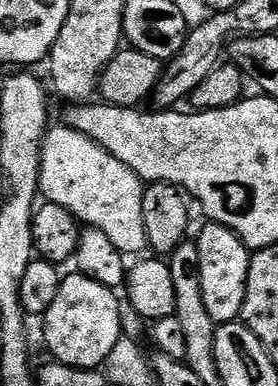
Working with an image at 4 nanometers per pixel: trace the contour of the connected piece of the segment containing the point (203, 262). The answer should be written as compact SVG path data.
M207 222L205 226L196 236L200 253L200 289L204 297L204 309L208 309L215 324L232 323L242 313L252 252L243 245L236 233L232 233L232 229L212 222Z

